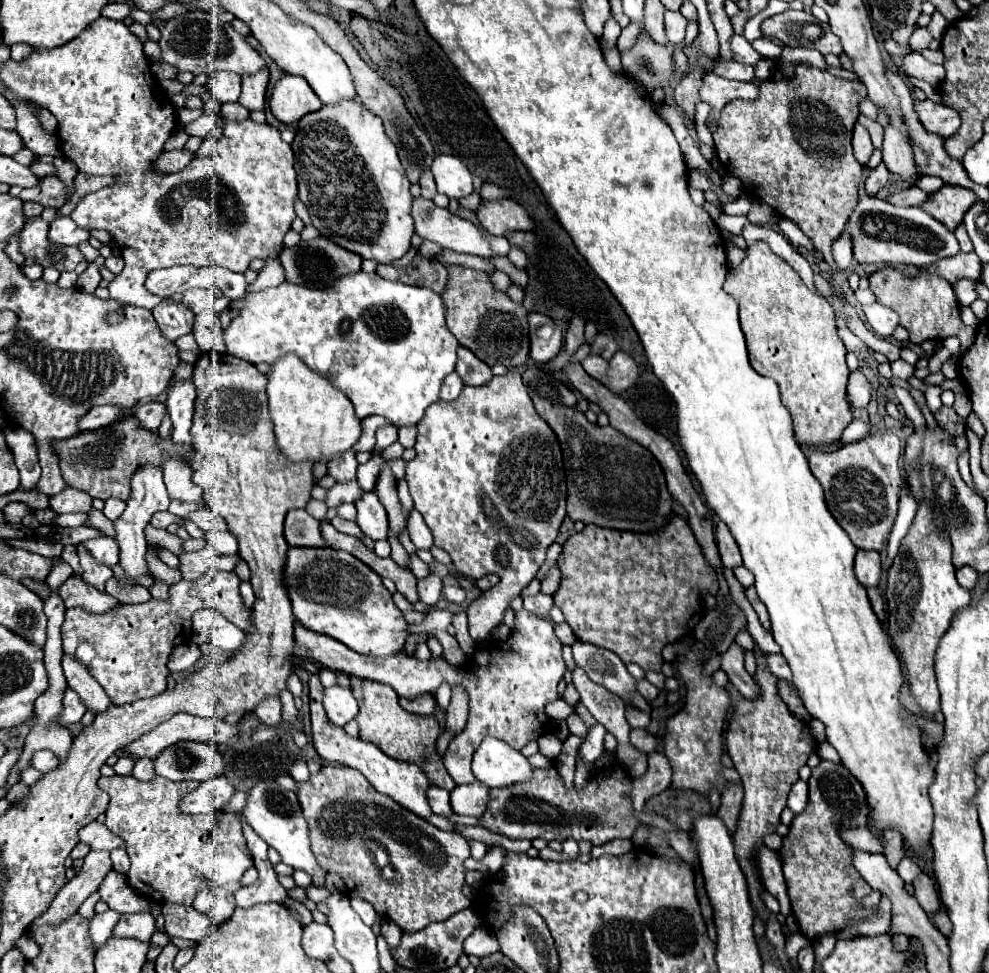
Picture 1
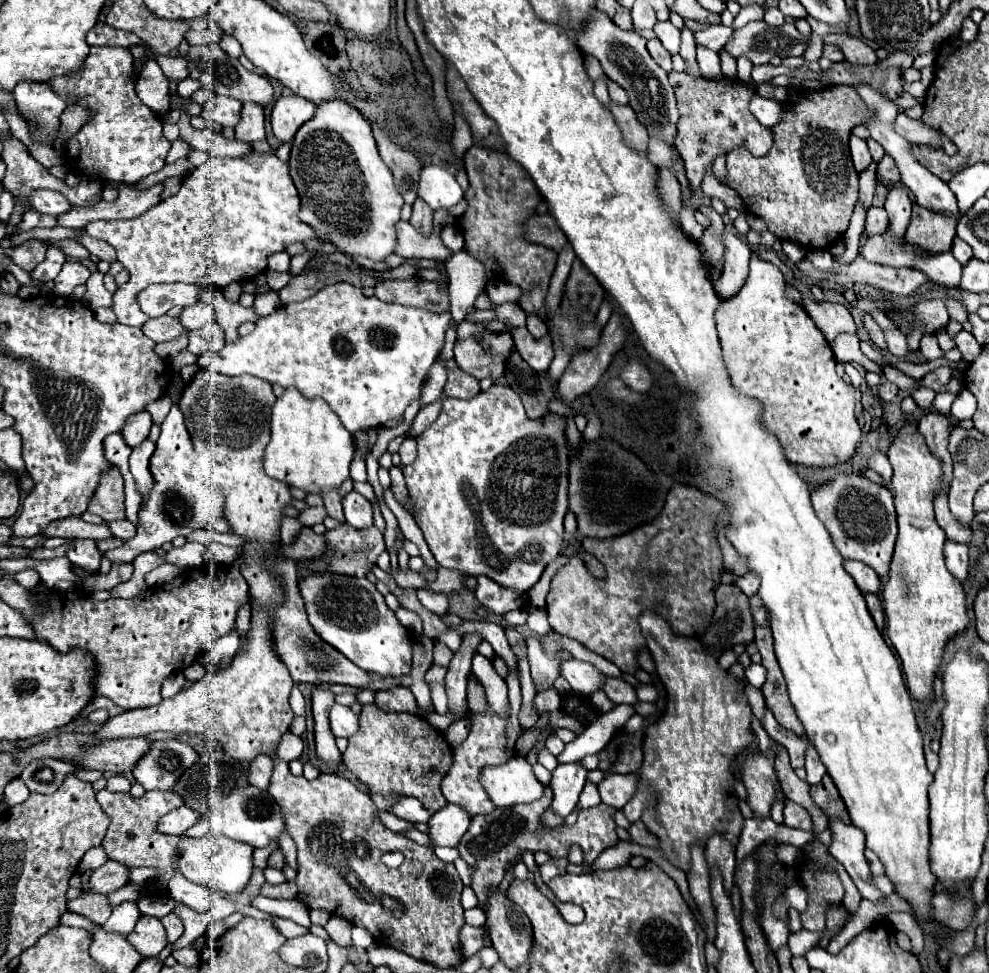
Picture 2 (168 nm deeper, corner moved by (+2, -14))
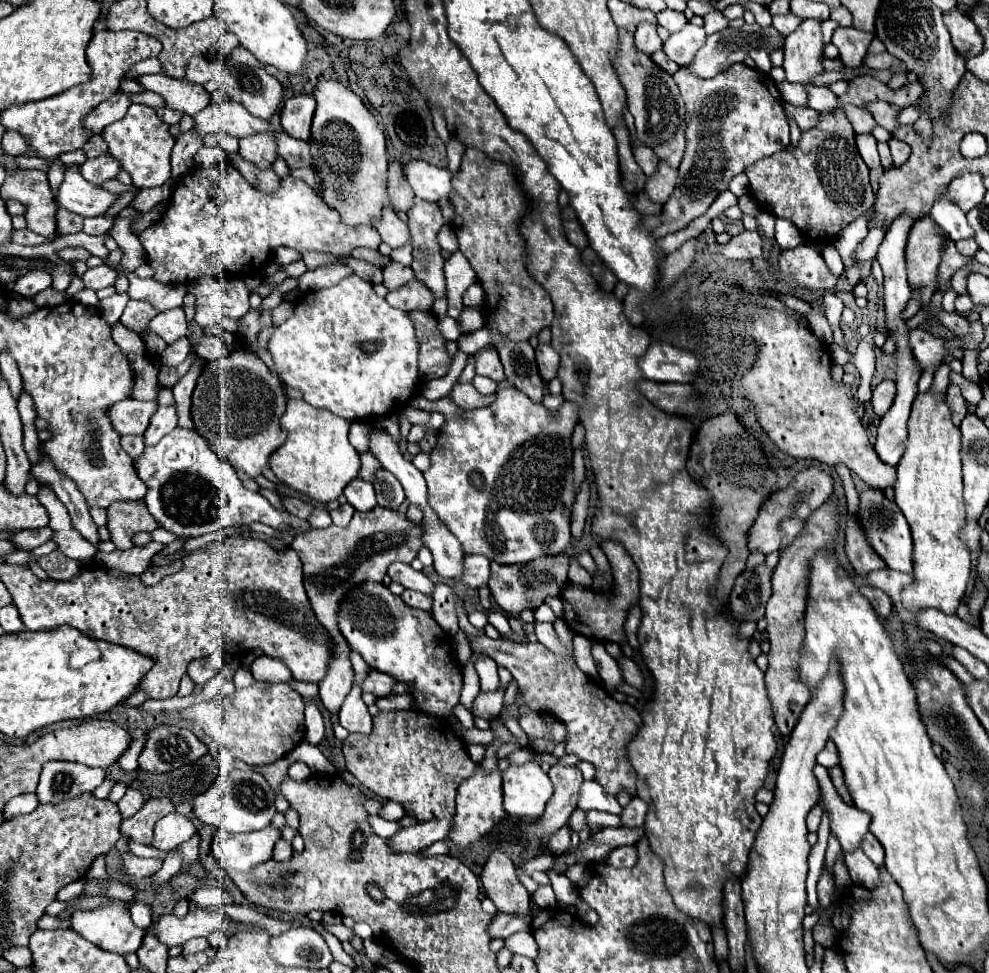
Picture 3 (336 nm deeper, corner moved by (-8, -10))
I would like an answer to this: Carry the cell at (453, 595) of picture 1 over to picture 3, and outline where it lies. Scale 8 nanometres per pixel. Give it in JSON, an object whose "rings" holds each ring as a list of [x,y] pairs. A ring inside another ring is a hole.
{"rings":[[[393,562],[387,570],[387,574],[391,576],[393,582],[399,582],[401,586],[409,588],[409,590],[417,590],[425,596],[431,596],[433,594],[433,588],[435,588],[435,582],[431,578],[427,578],[423,572],[417,572],[413,570],[409,564],[403,564],[403,562]]]}

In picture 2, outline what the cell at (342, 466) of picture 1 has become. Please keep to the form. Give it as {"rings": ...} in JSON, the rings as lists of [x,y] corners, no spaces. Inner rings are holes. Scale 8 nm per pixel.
{"rings":[[[331,490],[331,492],[325,492],[323,494],[323,500],[325,500],[325,510],[331,518],[343,522],[343,508],[341,508],[341,496],[337,494],[337,490]]]}

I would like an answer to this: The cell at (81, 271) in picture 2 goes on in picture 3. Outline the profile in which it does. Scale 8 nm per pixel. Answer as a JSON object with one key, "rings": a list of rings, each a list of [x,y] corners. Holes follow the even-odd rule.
{"rings":[[[101,264],[97,268],[87,268],[81,278],[85,282],[85,288],[91,288],[91,290],[97,292],[101,288],[107,288],[107,286],[113,286],[115,284],[117,270],[109,268],[107,264]]]}

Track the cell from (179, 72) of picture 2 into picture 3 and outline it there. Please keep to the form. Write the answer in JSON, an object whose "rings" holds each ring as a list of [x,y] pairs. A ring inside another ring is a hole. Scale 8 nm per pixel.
{"rings":[[[193,56],[185,68],[185,80],[195,84],[205,84],[211,80],[211,60],[209,56]]]}

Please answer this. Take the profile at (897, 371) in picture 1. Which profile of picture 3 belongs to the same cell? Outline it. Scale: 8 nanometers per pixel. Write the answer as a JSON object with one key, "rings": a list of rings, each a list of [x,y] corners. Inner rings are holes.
{"rings":[[[883,380],[883,382],[873,390],[871,404],[873,404],[873,410],[875,410],[877,416],[883,416],[883,414],[891,408],[891,404],[893,404],[893,400],[895,400],[895,392],[897,392],[897,388],[895,388],[895,382],[893,382],[893,380]]]}

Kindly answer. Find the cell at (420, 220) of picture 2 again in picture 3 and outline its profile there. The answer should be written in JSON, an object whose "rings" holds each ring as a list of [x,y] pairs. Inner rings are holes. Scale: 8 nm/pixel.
{"rings":[[[415,198],[407,212],[409,228],[413,236],[413,272],[417,280],[427,284],[435,298],[445,294],[445,258],[437,242],[437,234],[443,226],[443,216],[437,204]]]}

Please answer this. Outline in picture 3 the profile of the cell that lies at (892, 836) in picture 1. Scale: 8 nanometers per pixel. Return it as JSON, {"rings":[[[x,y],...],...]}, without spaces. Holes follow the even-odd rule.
{"rings":[[[869,832],[865,836],[865,842],[863,842],[863,852],[877,864],[881,866],[883,864],[883,858],[885,858],[885,852],[883,852],[883,846],[879,844],[879,840]]]}

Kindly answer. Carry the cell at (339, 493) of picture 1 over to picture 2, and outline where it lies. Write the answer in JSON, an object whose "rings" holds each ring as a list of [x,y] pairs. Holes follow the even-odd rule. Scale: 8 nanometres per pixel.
{"rings":[[[305,508],[299,512],[297,516],[297,522],[303,524],[303,526],[313,526],[313,524],[319,524],[323,522],[323,518],[327,516],[325,508]]]}

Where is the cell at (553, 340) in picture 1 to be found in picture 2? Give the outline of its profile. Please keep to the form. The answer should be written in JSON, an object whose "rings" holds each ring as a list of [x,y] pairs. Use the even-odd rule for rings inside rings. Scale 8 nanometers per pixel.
{"rings":[[[513,328],[511,330],[513,334],[513,340],[515,340],[515,346],[521,354],[521,358],[539,374],[547,372],[551,360],[553,360],[553,344],[551,344],[551,338],[545,336],[541,340],[535,340],[527,328]]]}

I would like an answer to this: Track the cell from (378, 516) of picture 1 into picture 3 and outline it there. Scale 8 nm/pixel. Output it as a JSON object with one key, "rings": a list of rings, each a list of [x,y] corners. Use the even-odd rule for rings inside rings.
{"rings":[[[355,478],[343,492],[347,496],[347,502],[359,510],[359,512],[369,512],[371,508],[377,506],[377,498],[375,498],[375,490],[373,490],[373,484],[361,480],[361,478]]]}

